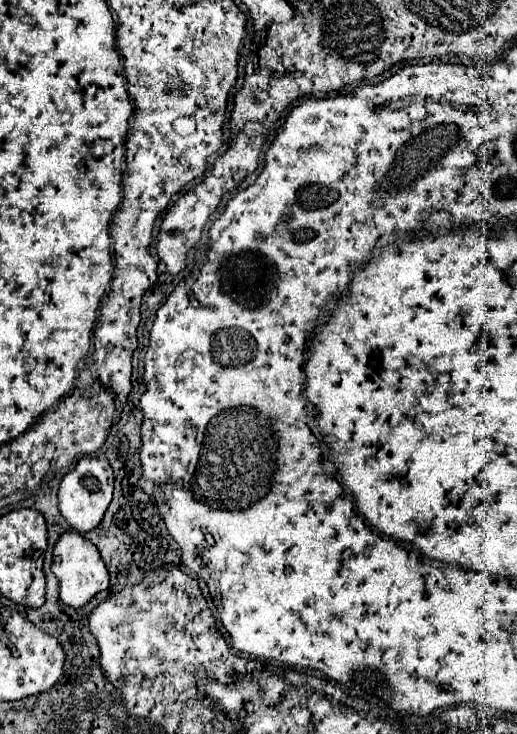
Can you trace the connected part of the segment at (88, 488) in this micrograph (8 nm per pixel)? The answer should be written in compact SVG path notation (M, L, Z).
M82 458L78 460L76 468L70 470L58 490L58 508L60 514L66 518L68 524L80 534L96 528L112 500L112 490L114 490L114 472L112 466L106 458Z

